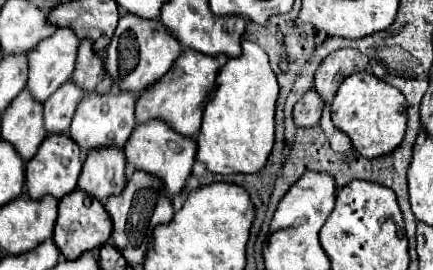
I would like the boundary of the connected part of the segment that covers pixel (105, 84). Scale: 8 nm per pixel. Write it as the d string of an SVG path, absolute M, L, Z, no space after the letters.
M81 42L79 44L79 54L77 54L77 64L75 64L75 72L71 76L71 80L83 88L85 92L99 92L99 94L107 94L111 90L111 80L105 74L103 68L103 58L99 58L93 52L93 44L91 42Z

